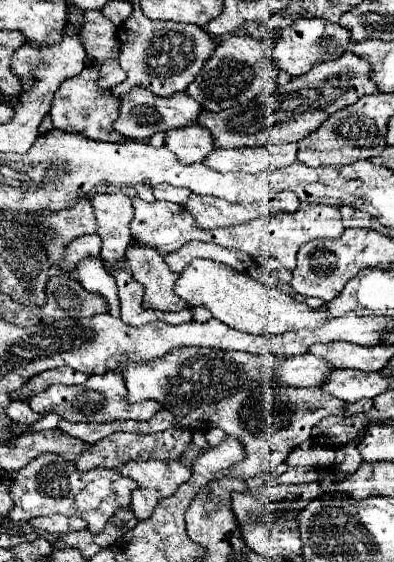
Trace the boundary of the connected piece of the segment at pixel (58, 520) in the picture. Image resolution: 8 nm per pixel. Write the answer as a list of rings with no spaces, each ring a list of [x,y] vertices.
[[[47,515],[47,517],[35,517],[29,521],[33,527],[51,533],[51,535],[67,535],[71,531],[81,531],[87,527],[83,519],[79,517],[65,517],[65,515]]]

